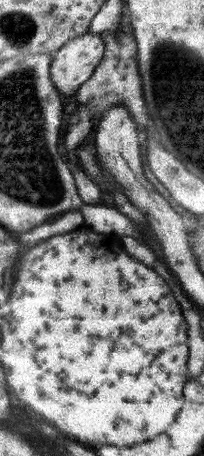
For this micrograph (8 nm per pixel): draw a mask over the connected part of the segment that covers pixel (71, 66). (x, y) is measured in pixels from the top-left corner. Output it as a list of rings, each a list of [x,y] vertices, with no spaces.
[[[90,31],[68,41],[53,56],[50,77],[57,91],[72,96],[87,82],[104,56],[102,36]]]

